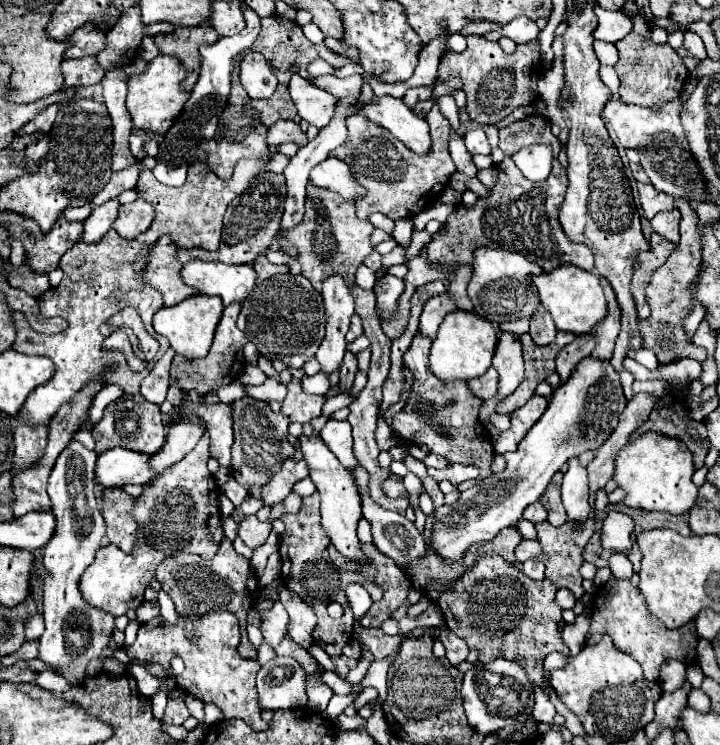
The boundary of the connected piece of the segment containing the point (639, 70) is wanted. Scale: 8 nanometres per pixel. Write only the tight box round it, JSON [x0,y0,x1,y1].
[616,20,688,106]

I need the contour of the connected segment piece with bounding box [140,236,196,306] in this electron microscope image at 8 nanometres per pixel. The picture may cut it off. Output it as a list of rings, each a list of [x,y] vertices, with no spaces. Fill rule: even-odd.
[[[162,236],[148,254],[148,264],[140,272],[140,280],[156,288],[164,296],[164,306],[174,306],[188,296],[196,294],[196,288],[190,288],[180,278],[180,262],[174,258],[176,246],[170,236]]]

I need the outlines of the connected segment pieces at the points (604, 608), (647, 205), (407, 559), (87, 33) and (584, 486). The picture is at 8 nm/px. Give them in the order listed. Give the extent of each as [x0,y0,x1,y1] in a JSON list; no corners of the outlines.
[[586,578,698,680],[638,182,674,220],[350,464,426,568],[64,24,106,60],[562,456,590,522]]

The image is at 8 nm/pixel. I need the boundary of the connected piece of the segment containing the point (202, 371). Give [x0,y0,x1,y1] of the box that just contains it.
[170,302,248,396]

